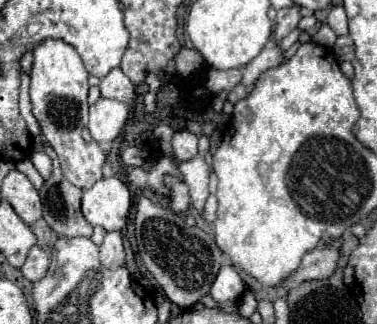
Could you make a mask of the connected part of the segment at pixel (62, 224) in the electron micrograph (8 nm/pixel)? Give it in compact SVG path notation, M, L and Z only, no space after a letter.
M54 158L54 172L40 188L42 198L42 216L48 226L60 236L92 236L92 224L86 222L80 210L82 190L72 186L60 170L58 160Z

